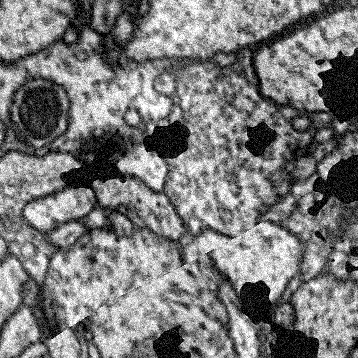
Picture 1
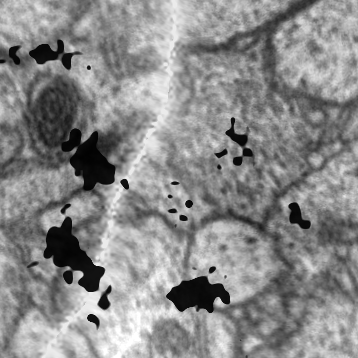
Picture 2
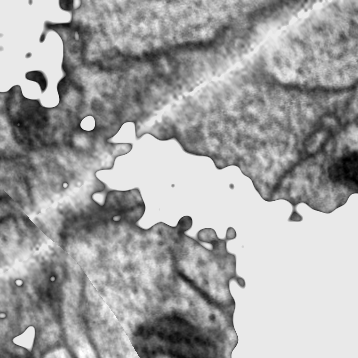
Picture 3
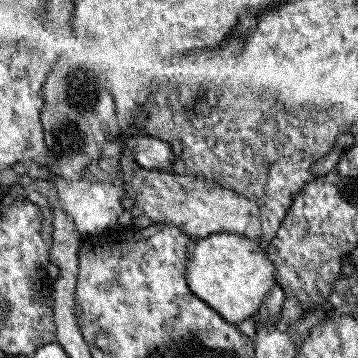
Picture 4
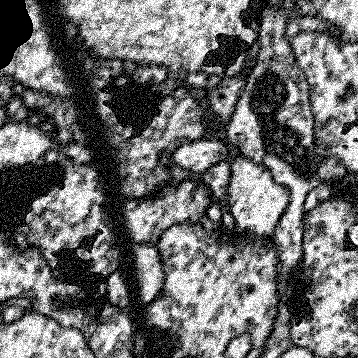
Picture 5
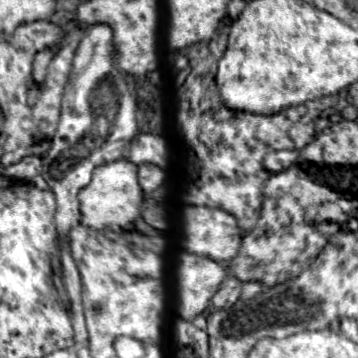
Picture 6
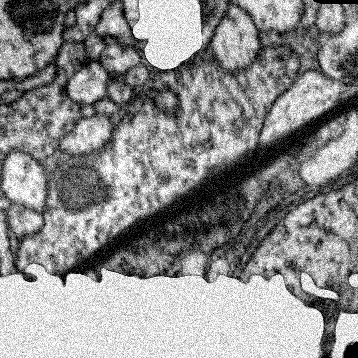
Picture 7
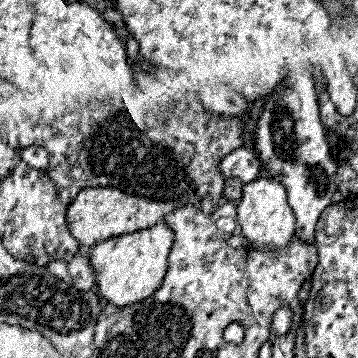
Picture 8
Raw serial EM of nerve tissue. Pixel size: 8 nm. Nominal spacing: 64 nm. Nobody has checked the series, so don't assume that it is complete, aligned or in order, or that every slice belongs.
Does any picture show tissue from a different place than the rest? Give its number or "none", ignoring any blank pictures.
7

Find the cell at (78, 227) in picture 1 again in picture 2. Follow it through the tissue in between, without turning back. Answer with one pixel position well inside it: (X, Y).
(91, 232)

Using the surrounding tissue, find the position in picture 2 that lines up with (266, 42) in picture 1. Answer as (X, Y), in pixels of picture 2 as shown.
(285, 18)

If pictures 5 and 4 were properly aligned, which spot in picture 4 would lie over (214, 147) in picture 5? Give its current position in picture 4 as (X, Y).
(132, 143)

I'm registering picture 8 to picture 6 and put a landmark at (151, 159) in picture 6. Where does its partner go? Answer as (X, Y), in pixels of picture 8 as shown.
(235, 174)

